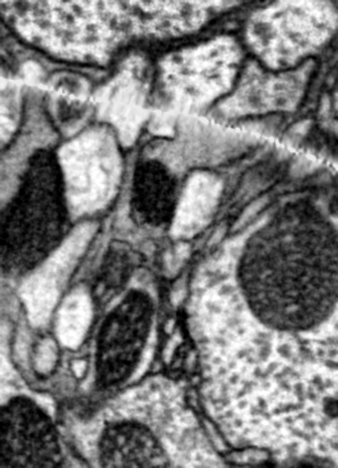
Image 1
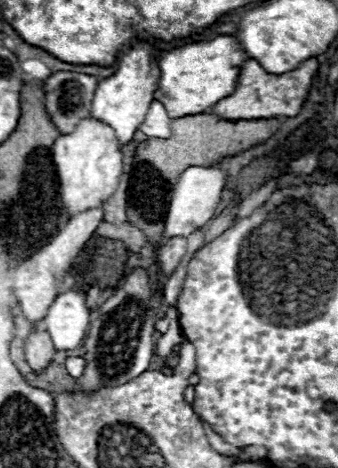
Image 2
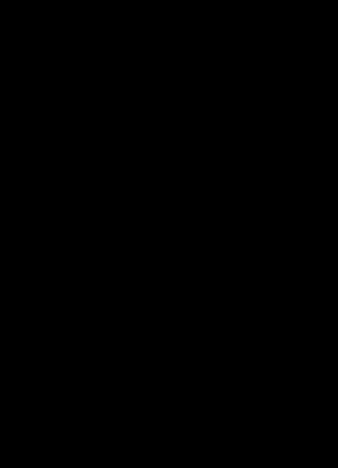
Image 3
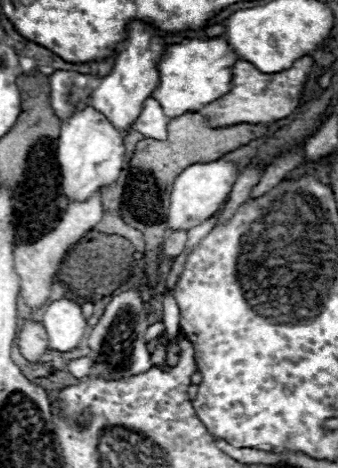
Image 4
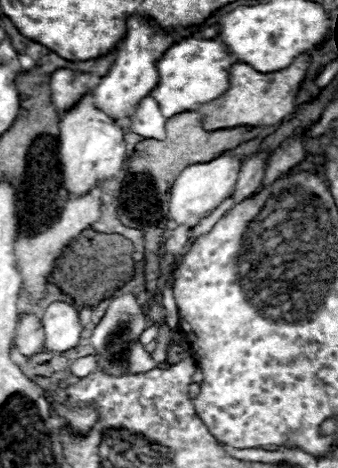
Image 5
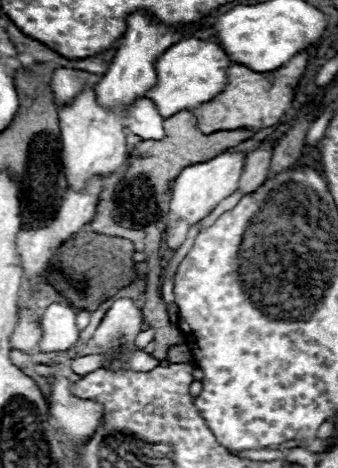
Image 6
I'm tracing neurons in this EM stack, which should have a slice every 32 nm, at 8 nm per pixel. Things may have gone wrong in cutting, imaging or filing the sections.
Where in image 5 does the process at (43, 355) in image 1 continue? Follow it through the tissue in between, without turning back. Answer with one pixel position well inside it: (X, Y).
(29, 338)

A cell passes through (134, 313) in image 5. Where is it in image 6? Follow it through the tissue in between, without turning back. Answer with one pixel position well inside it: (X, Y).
(117, 332)

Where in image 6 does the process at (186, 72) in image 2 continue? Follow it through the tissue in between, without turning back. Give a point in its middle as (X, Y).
(192, 71)

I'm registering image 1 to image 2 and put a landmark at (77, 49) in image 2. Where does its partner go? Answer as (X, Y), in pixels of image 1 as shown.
(73, 48)

